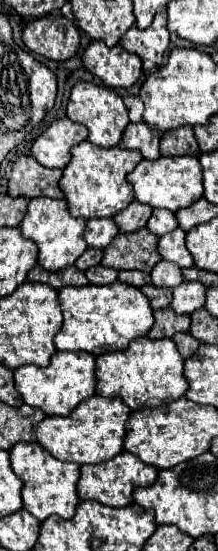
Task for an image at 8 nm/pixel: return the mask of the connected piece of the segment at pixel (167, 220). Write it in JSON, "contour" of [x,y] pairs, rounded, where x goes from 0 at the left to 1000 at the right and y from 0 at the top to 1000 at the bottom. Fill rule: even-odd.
{"contour":[[[711,379],[693,397],[683,397],[683,405],[674,405],[674,416],[702,419],[711,426],[729,426],[729,430],[775,423],[775,419],[794,419],[794,416],[812,416],[812,412],[821,412],[821,405],[812,405],[803,387],[794,383],[757,383],[757,379],[739,379],[739,383]]]}

